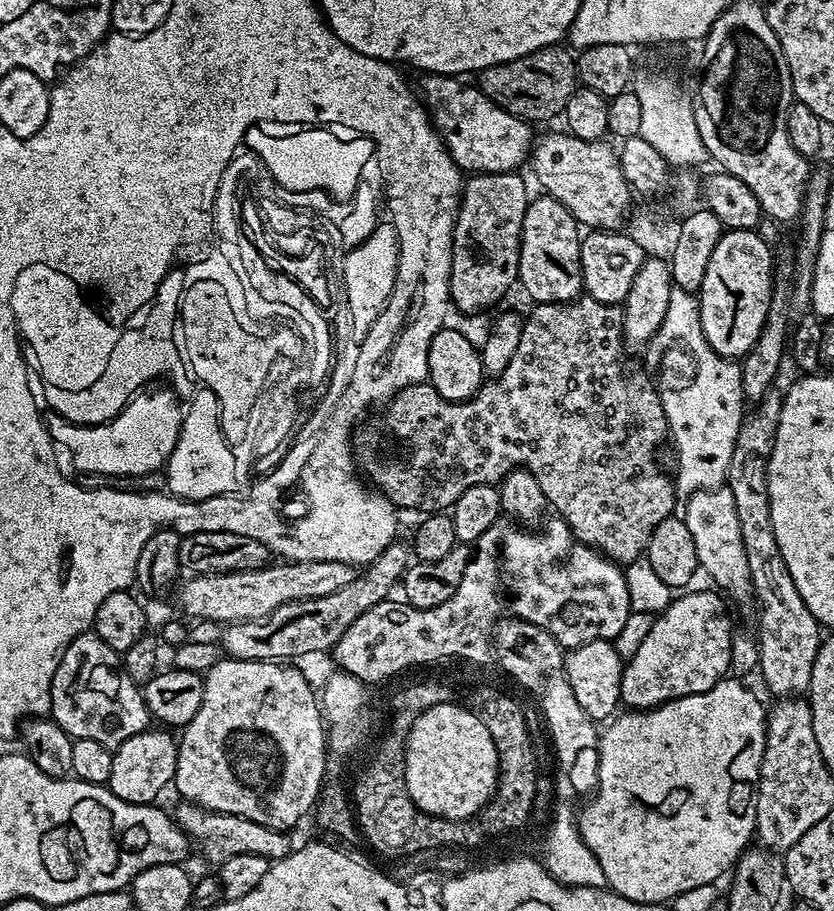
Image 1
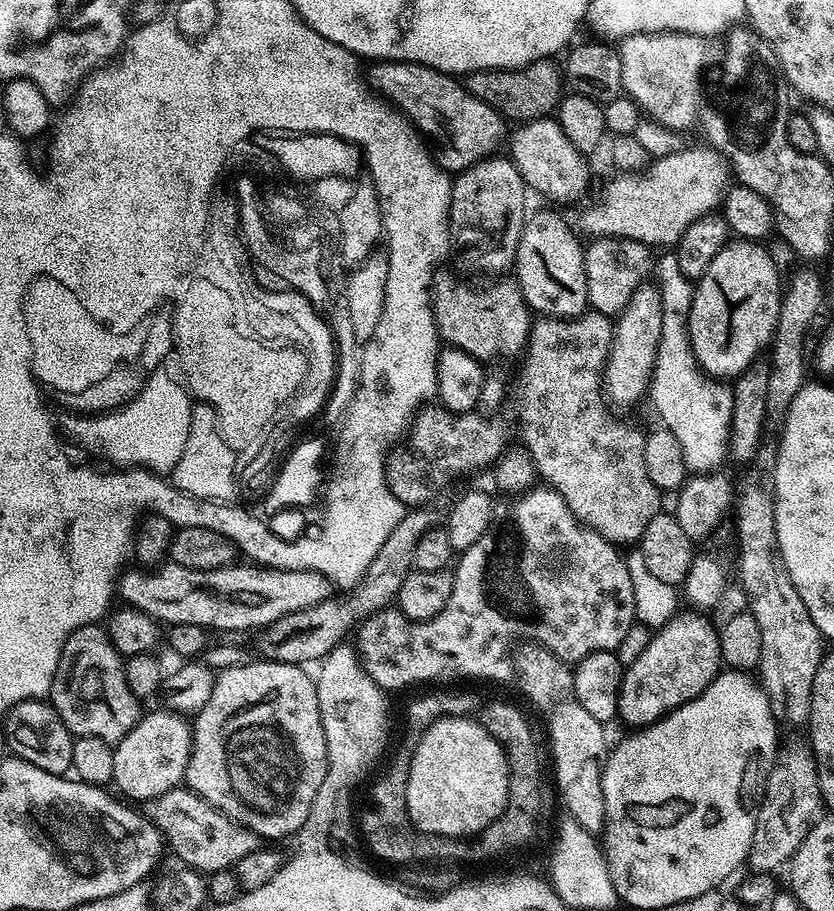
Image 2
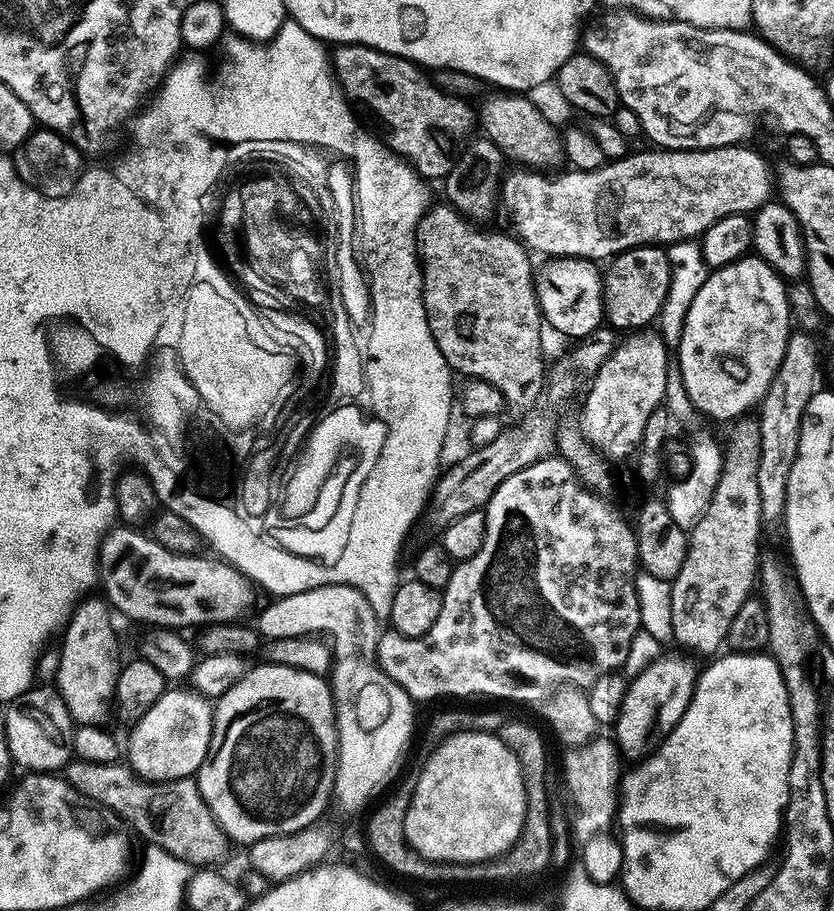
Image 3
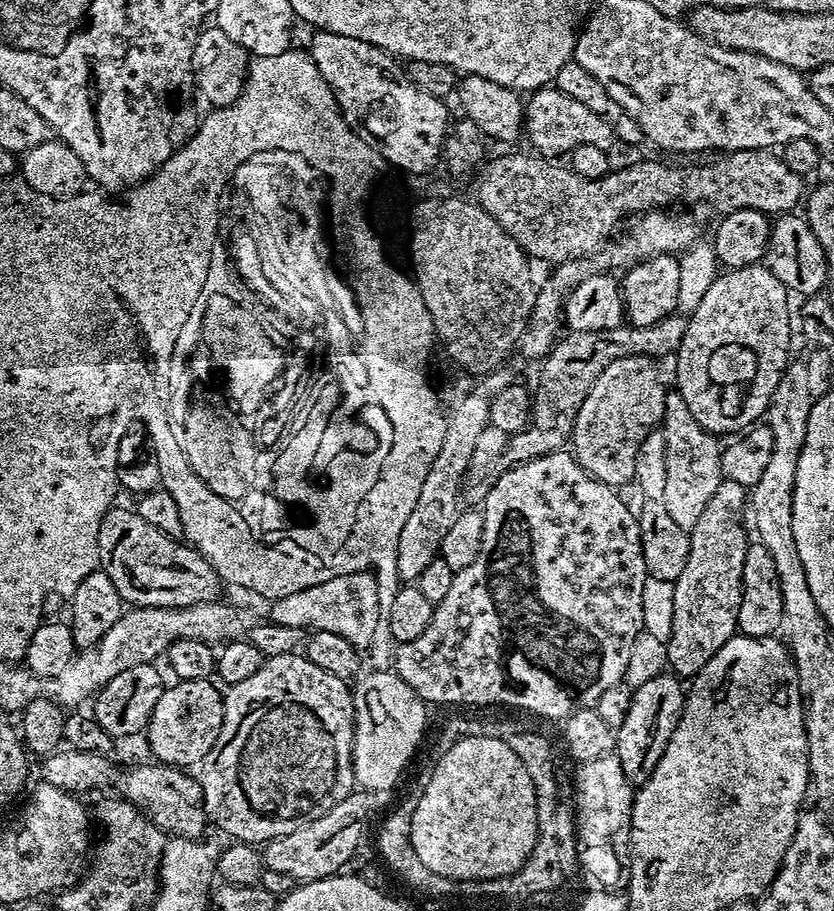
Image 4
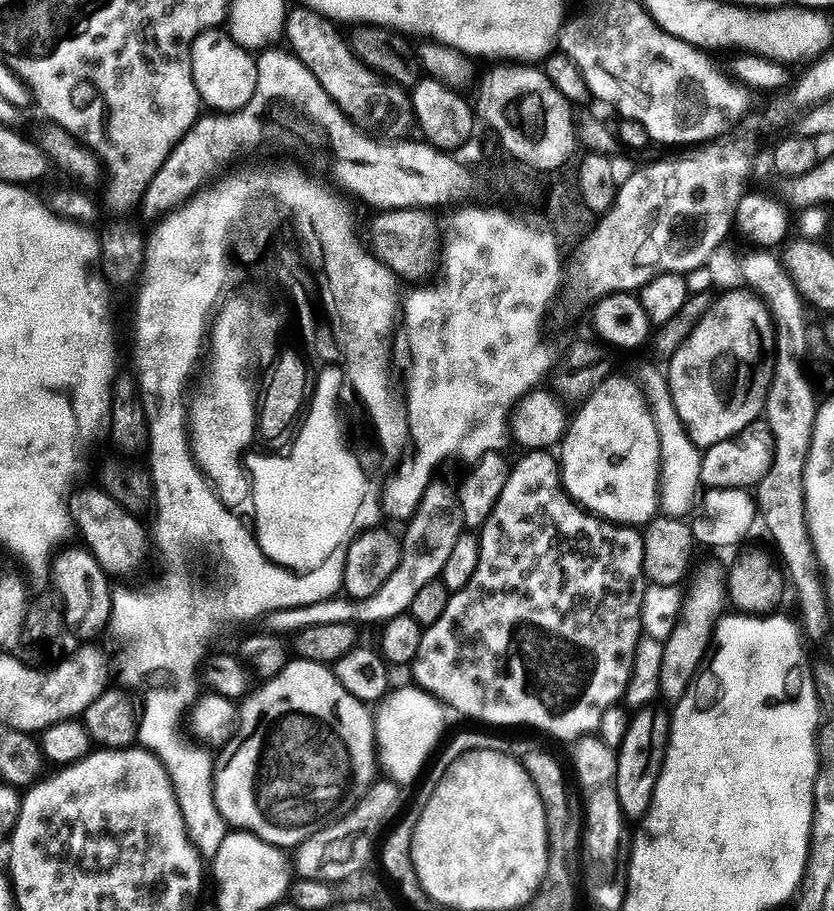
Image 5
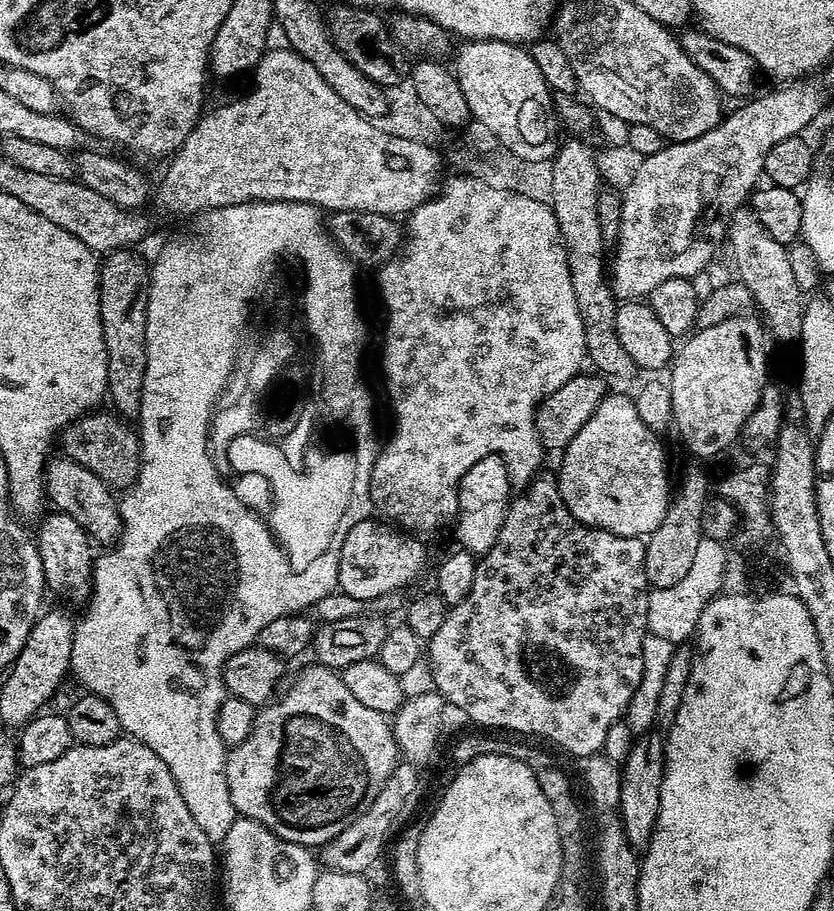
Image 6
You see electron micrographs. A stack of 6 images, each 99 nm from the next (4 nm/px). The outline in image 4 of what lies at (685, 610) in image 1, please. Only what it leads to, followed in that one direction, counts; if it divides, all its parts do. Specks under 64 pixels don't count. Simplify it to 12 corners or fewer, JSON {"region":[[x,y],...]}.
{"region":[[681,677],[650,678],[615,729],[633,786],[652,779],[684,712]]}

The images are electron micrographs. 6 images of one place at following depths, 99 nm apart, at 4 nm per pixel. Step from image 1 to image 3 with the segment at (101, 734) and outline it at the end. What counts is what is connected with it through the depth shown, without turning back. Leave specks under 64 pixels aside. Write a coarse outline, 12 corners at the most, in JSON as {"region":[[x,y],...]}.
{"region":[[103,599],[63,629],[54,687],[77,725],[113,715],[122,667]]}

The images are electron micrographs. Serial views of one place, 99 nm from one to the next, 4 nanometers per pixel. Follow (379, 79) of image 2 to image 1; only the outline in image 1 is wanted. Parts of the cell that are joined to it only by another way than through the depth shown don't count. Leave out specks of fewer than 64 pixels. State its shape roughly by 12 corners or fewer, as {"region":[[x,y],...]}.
{"region":[[425,75],[423,103],[457,169],[516,172],[533,125],[463,79]]}

